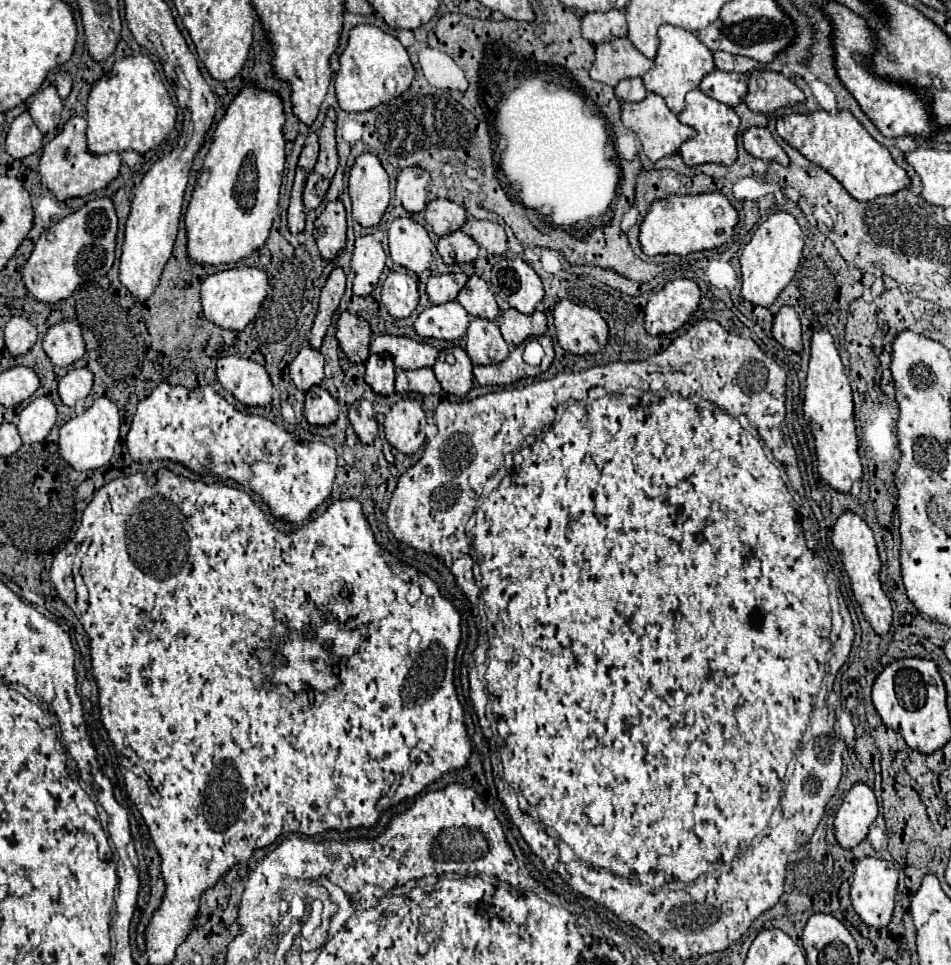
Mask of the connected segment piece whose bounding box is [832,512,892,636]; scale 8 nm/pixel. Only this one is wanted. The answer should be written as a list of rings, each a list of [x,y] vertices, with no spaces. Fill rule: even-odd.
[[[844,512],[834,526],[832,532],[832,542],[836,546],[836,550],[840,552],[840,560],[850,576],[850,584],[852,584],[852,592],[856,602],[862,608],[864,618],[868,620],[868,624],[874,628],[874,632],[878,636],[888,634],[890,626],[892,626],[892,606],[890,600],[886,598],[882,586],[880,586],[880,558],[878,558],[878,550],[876,550],[876,542],[874,542],[874,534],[872,530],[866,526],[866,522],[854,514],[854,512]]]

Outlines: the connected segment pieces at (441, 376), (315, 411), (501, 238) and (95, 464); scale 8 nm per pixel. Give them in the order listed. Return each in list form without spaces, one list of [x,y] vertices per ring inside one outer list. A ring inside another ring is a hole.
[[[446,348],[440,352],[434,364],[434,374],[442,384],[442,390],[454,396],[466,396],[472,388],[472,362],[462,348]]]
[[[314,386],[306,392],[304,416],[314,426],[330,426],[338,420],[340,406],[322,386]]]
[[[468,216],[468,220],[462,226],[462,232],[468,234],[488,254],[500,256],[506,252],[506,234],[498,222],[476,220]]]
[[[98,398],[84,414],[70,418],[60,428],[58,438],[58,452],[60,456],[78,472],[82,470],[96,470],[110,462],[114,446],[120,440],[120,416],[118,406],[108,398]]]

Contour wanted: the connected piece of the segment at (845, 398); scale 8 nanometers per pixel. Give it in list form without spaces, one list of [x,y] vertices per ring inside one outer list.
[[[820,330],[812,336],[812,354],[810,354],[810,368],[806,380],[806,396],[804,396],[804,416],[812,424],[810,428],[816,438],[816,460],[822,480],[830,488],[842,494],[850,494],[852,484],[862,480],[862,462],[858,456],[852,388],[848,376],[844,374],[844,364],[838,356],[834,340],[826,330]]]

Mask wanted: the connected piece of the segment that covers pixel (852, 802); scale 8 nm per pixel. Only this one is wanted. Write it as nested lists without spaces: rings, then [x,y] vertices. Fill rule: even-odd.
[[[866,784],[852,786],[834,818],[836,842],[846,850],[858,846],[866,838],[868,828],[872,826],[876,816],[878,802],[874,790]]]

